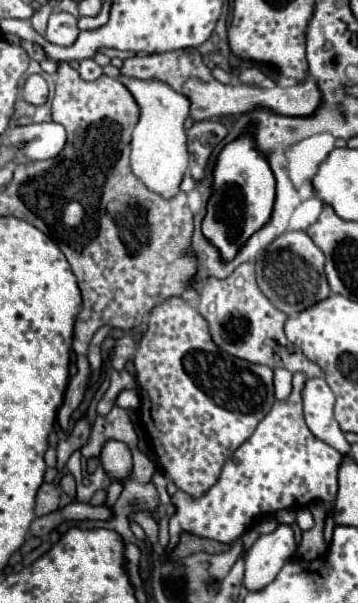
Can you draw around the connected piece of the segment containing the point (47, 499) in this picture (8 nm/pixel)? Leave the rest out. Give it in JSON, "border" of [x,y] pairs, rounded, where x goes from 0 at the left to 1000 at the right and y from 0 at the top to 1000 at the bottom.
{"border":[[[120,803],[109,809],[109,819],[103,819],[103,839],[98,839],[98,852],[103,856],[126,856],[126,852],[142,852],[165,842],[165,816],[148,803]]]}

